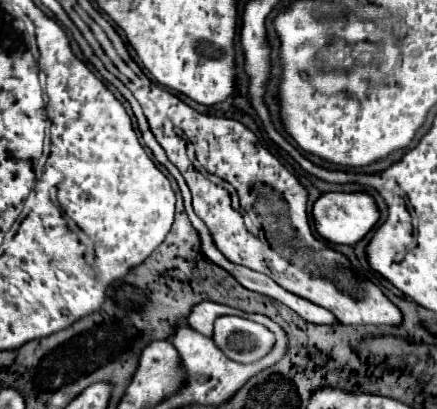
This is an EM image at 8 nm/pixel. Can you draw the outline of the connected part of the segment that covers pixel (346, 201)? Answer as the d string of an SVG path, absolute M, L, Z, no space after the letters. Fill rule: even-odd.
M326 192L316 200L312 216L322 238L336 244L356 244L376 226L380 220L380 210L376 206L376 200L366 192Z

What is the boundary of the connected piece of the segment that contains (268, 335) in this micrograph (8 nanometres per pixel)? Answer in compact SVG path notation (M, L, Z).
M222 316L214 324L216 346L234 362L250 364L266 356L276 342L276 336L262 324L238 316Z

